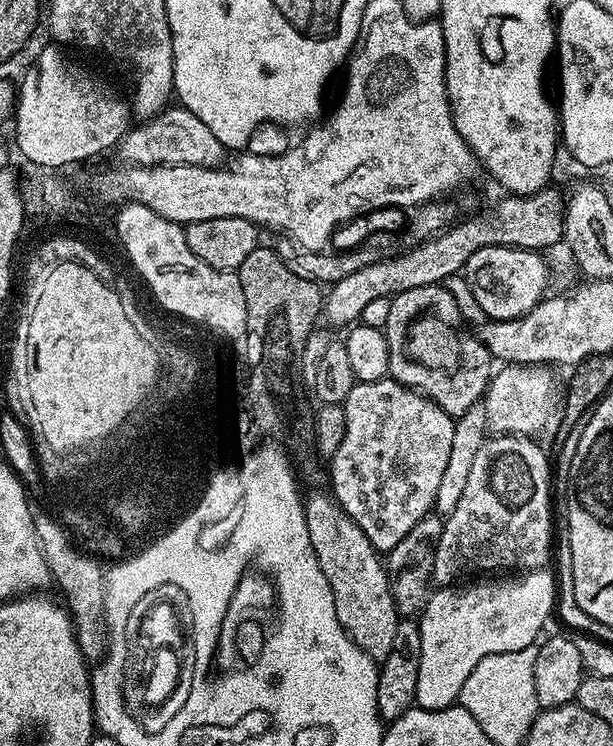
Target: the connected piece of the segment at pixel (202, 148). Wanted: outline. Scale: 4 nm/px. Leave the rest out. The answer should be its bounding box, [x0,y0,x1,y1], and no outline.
[118,106,226,168]

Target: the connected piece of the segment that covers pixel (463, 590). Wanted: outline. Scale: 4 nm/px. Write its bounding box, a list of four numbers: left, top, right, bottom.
[415,570,557,710]

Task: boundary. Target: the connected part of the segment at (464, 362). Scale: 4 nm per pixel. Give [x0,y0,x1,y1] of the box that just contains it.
[384,283,494,418]

